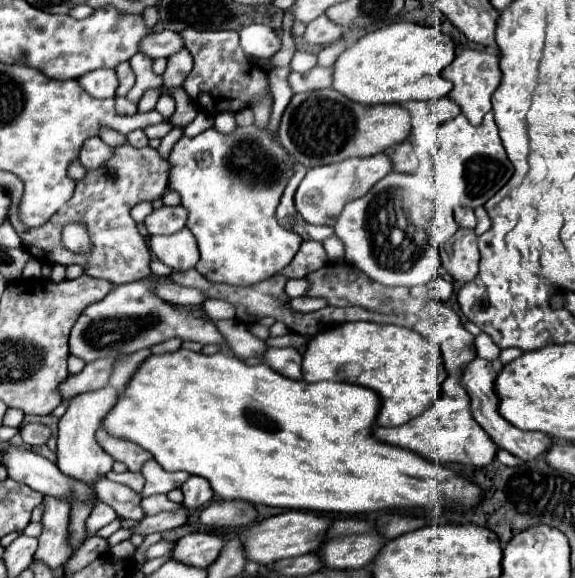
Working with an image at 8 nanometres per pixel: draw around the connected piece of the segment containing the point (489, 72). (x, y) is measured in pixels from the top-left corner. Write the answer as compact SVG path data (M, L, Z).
M464 50L454 58L454 62L450 66L446 66L442 70L442 78L450 80L454 84L448 98L462 108L462 114L468 118L468 122L472 126L478 126L482 122L484 114L492 110L490 98L492 98L492 94L496 92L496 88L500 86L500 80L502 80L502 72L498 68L498 62L500 60L498 60L498 56L494 52Z

